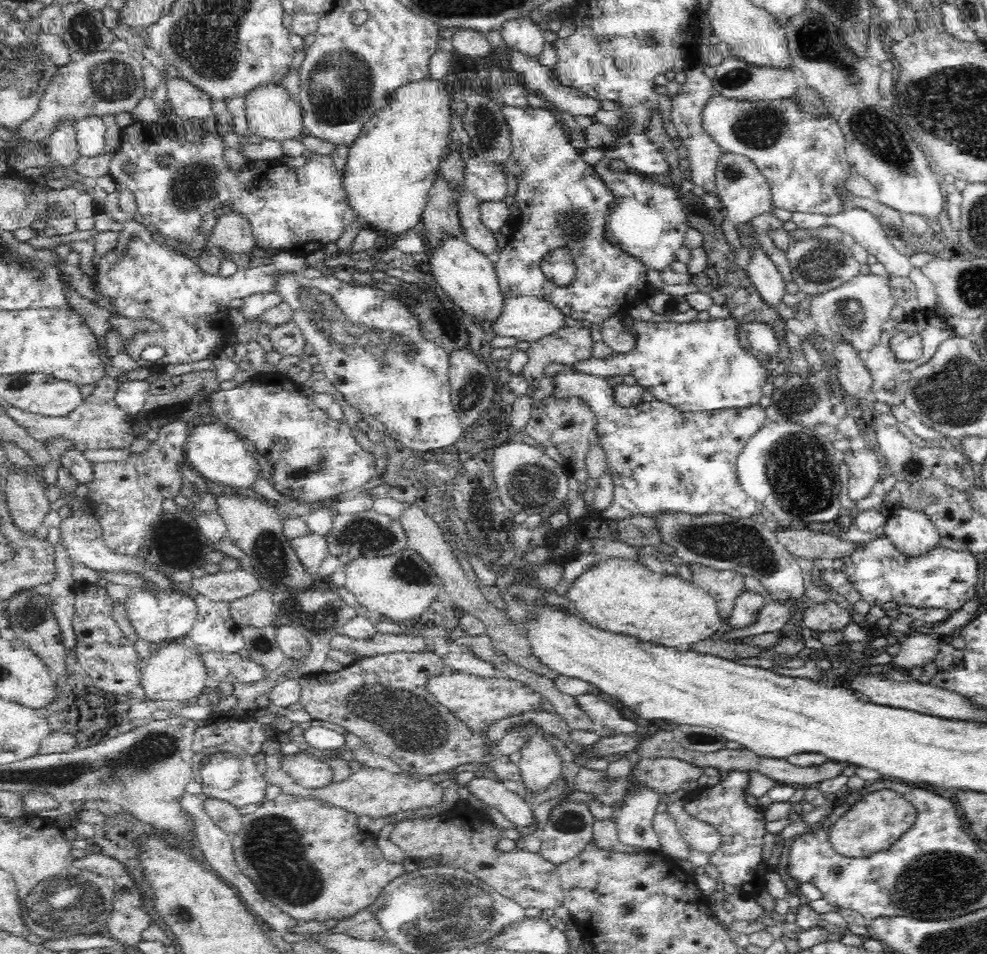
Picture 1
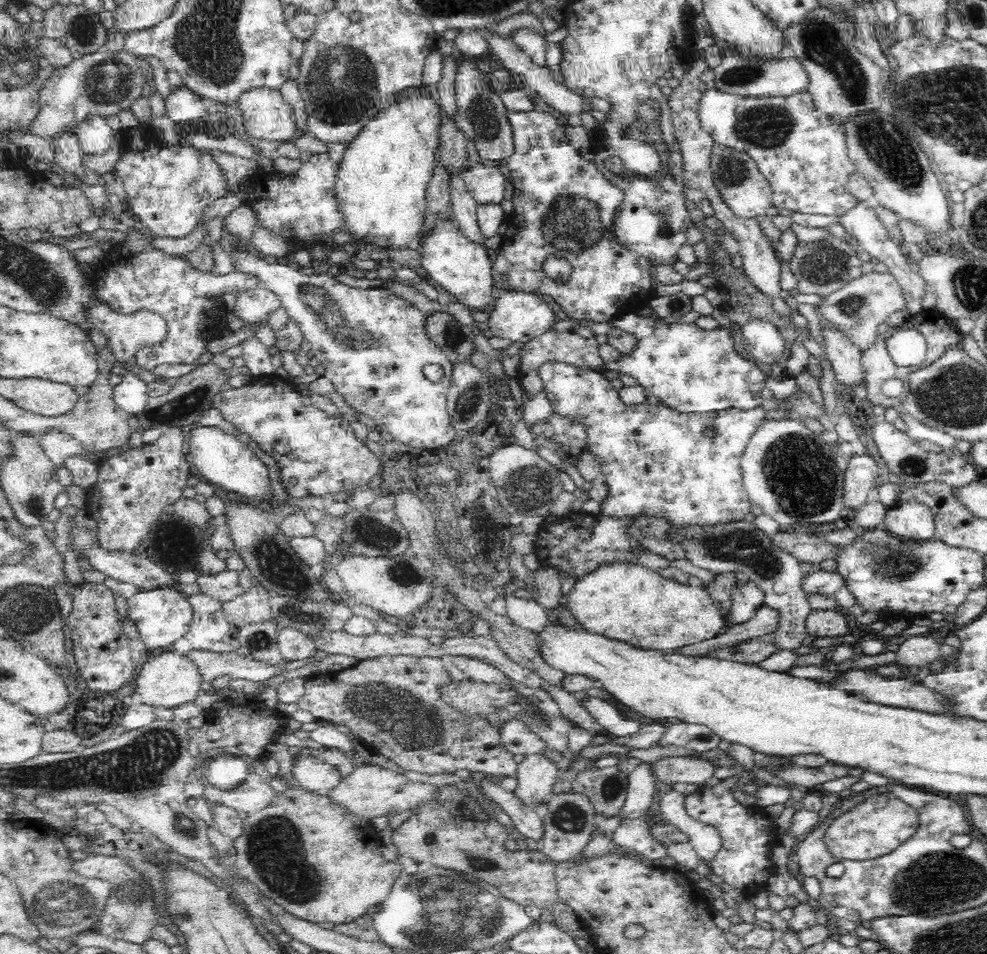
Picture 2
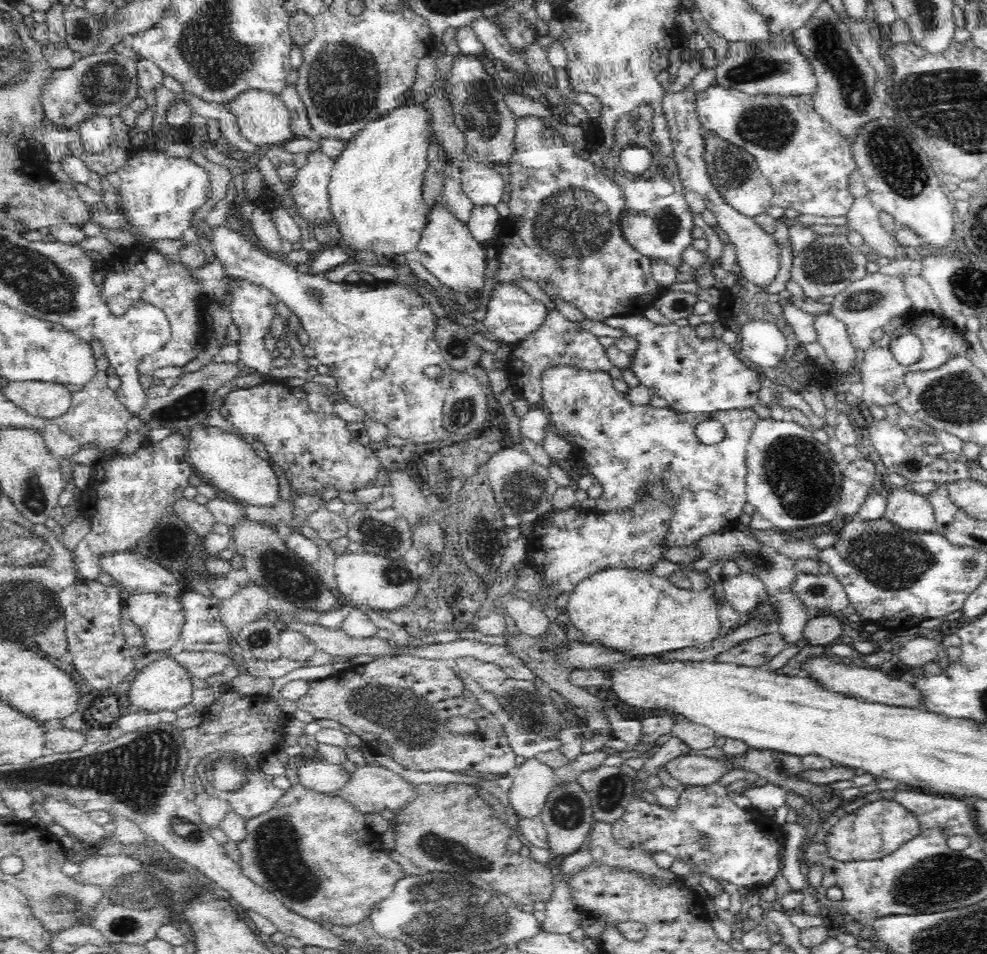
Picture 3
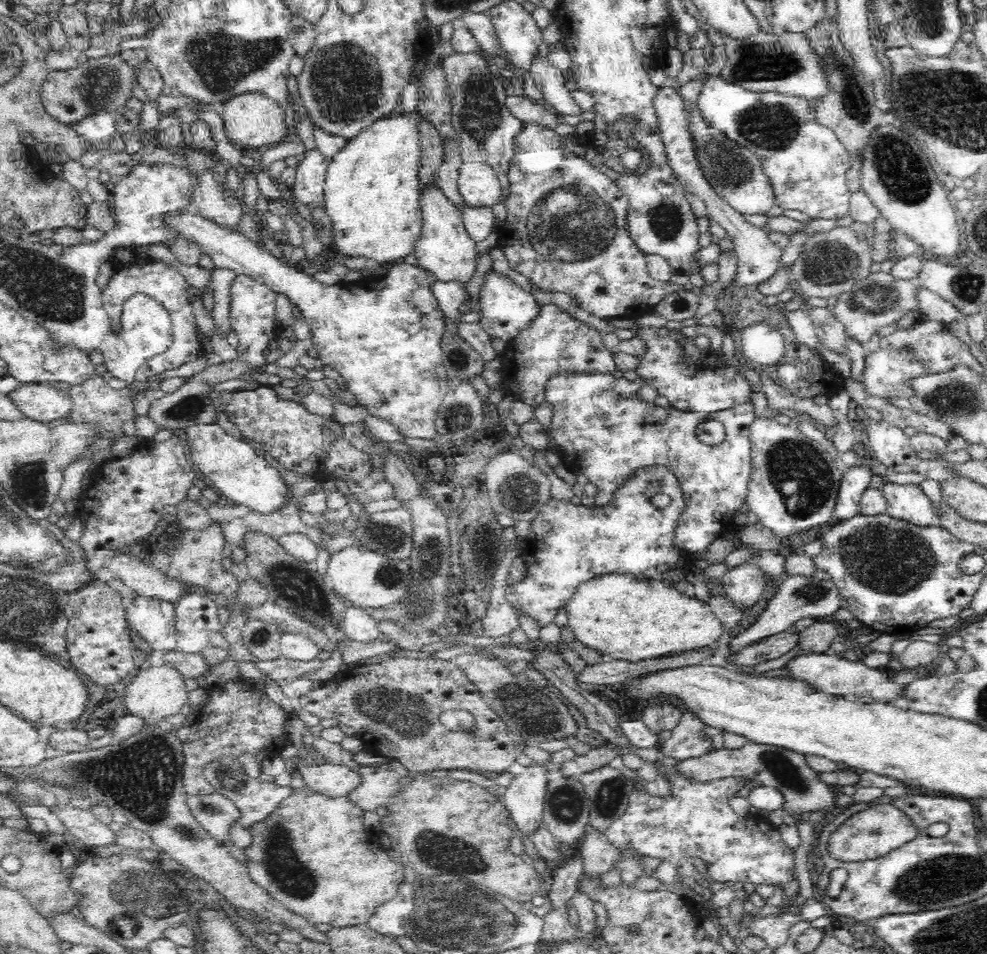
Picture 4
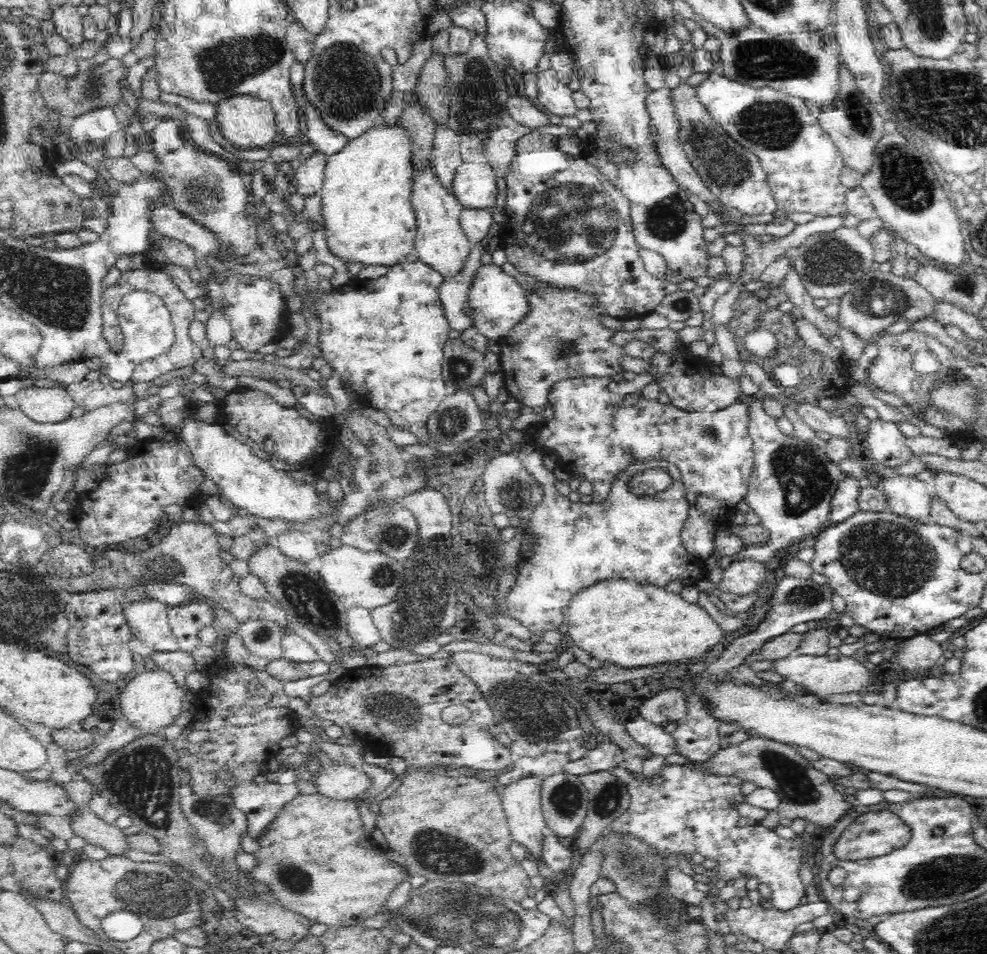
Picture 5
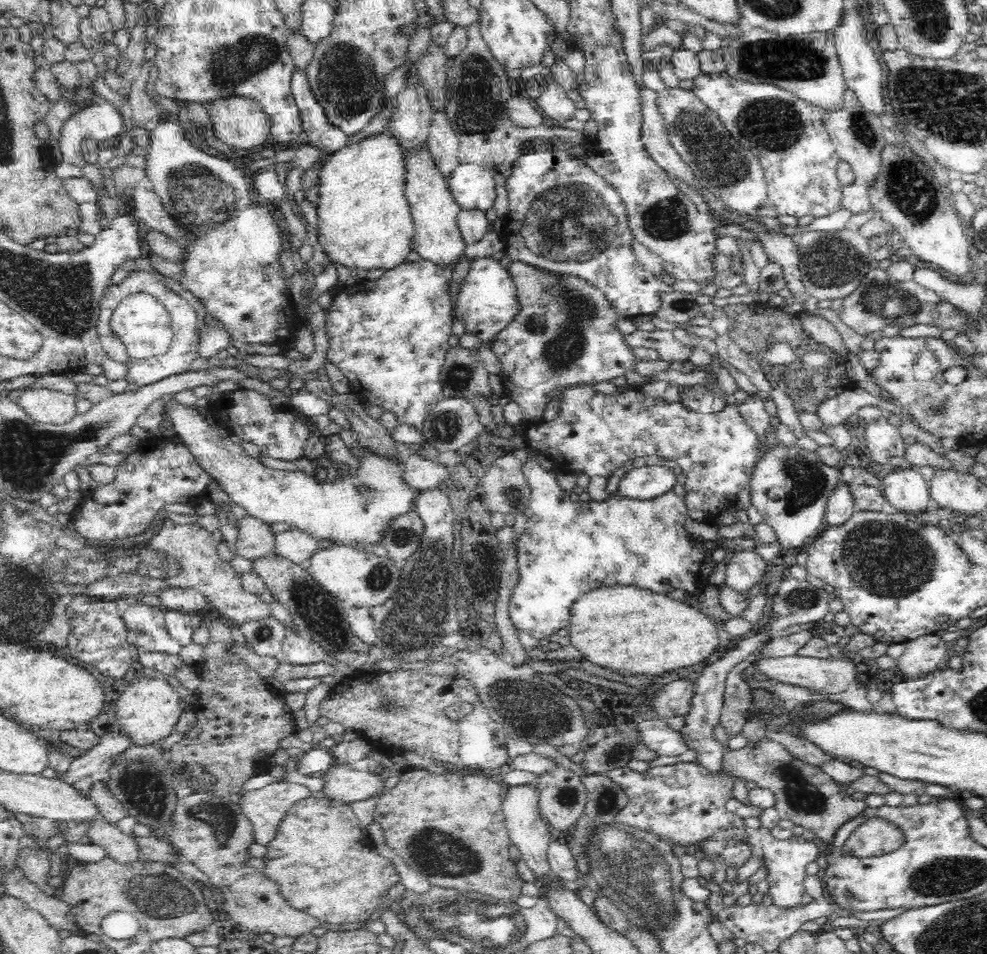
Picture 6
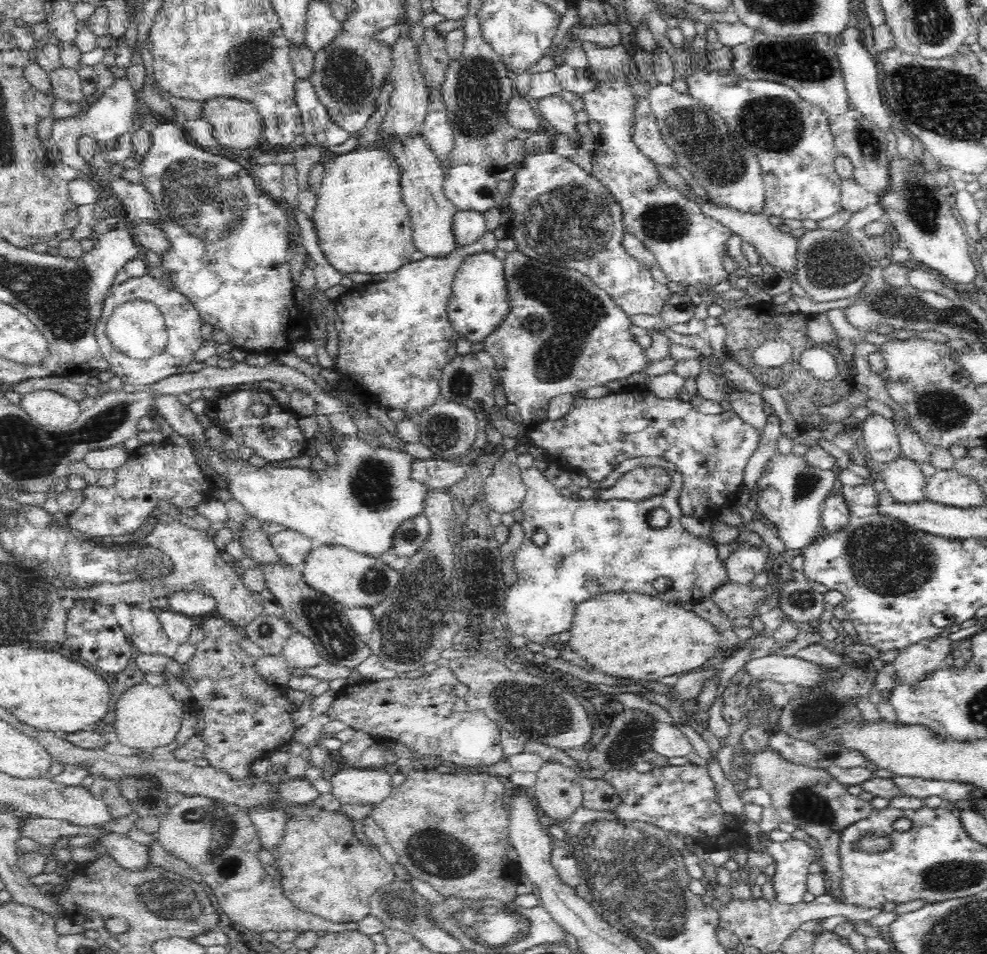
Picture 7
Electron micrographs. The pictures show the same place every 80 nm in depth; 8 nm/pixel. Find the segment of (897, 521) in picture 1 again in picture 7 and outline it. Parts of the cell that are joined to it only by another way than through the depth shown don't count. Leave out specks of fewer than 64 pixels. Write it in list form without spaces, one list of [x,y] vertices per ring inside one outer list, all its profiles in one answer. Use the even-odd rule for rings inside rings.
[[[900,453],[898,458],[876,467],[875,470],[894,501],[924,501],[927,478],[914,460]]]

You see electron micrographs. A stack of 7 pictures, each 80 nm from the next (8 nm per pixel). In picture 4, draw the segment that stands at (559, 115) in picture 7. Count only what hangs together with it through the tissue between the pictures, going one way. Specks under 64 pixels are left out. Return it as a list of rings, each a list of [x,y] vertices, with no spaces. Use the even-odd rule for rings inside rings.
[[[538,56],[529,71],[534,77],[536,87],[542,92],[540,103],[563,116],[580,116],[583,112],[577,105],[573,93],[566,88],[565,78],[558,69],[552,67],[546,57]]]

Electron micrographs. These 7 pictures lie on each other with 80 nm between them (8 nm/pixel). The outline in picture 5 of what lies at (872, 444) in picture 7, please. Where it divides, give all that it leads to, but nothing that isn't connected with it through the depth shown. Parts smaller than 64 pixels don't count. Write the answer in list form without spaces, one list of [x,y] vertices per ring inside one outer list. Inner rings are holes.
[[[879,418],[871,421],[868,426],[867,440],[869,455],[878,464],[891,466],[893,469],[905,465],[912,458],[907,438],[894,422],[886,422]]]

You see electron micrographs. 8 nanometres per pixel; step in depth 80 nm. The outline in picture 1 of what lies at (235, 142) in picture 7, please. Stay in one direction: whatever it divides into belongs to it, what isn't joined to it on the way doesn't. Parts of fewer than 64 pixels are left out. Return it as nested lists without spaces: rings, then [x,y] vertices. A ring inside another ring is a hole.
[[[263,85],[256,87],[254,90],[247,92],[244,96],[246,105],[245,118],[248,123],[248,130],[260,136],[265,140],[290,140],[290,138],[298,139],[303,134],[303,113],[302,107],[297,102],[294,102],[281,85]]]

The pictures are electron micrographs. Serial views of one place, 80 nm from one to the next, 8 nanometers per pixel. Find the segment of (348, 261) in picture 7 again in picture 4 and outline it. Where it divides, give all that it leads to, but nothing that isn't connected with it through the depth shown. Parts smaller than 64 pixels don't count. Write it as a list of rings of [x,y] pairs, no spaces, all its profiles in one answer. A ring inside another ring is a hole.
[[[406,112],[401,114],[392,114],[388,117],[383,117],[374,122],[368,128],[365,128],[357,137],[351,138],[343,147],[342,150],[338,151],[331,159],[326,169],[325,174],[325,187],[324,187],[324,200],[323,208],[326,211],[326,215],[332,222],[332,240],[330,241],[330,250],[335,252],[340,259],[345,257],[348,258],[359,258],[360,260],[365,258],[368,260],[374,260],[378,264],[395,264],[400,262],[406,256],[413,254],[415,250],[415,242],[419,239],[419,234],[422,226],[422,214],[419,213],[419,192],[421,188],[421,182],[418,176],[419,169],[419,156],[420,156],[420,145],[419,145],[419,134],[415,125],[418,112]]]

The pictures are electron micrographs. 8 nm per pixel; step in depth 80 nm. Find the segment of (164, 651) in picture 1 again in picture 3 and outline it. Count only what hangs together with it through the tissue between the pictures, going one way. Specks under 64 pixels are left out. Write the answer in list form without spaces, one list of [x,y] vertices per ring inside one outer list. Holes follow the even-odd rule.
[[[168,654],[143,667],[132,684],[128,685],[130,687],[128,693],[130,711],[145,713],[148,716],[159,714],[159,712],[176,713],[182,706],[191,702],[192,692],[195,689],[191,676],[186,674],[186,671],[180,668],[180,665],[172,660]]]

